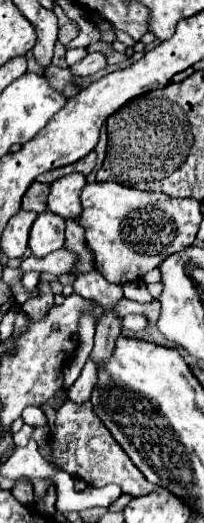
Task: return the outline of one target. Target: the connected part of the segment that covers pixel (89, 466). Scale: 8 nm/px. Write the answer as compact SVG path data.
M65 400L65 404L59 408L55 418L55 430L53 430L53 456L51 462L57 464L61 470L71 474L73 478L85 480L87 486L105 486L105 484L117 484L123 494L127 496L145 496L151 492L157 492L155 486L151 486L139 470L135 470L135 464L119 450L119 444L115 438L111 438L109 430L95 418L91 404L83 402L77 404L73 400Z

